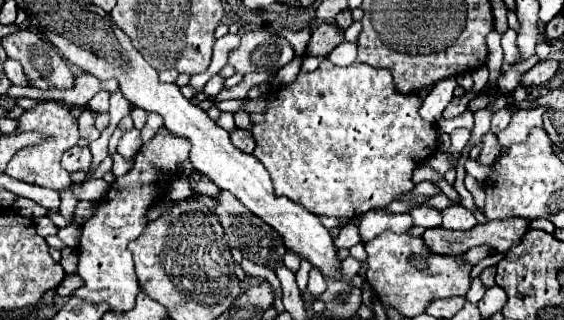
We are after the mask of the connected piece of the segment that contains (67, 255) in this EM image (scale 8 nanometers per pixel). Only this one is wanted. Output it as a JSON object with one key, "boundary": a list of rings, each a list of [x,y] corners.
{"boundary":[[[65,247],[61,250],[61,260],[60,265],[63,267],[66,274],[76,274],[78,264],[78,254],[77,251]]]}

